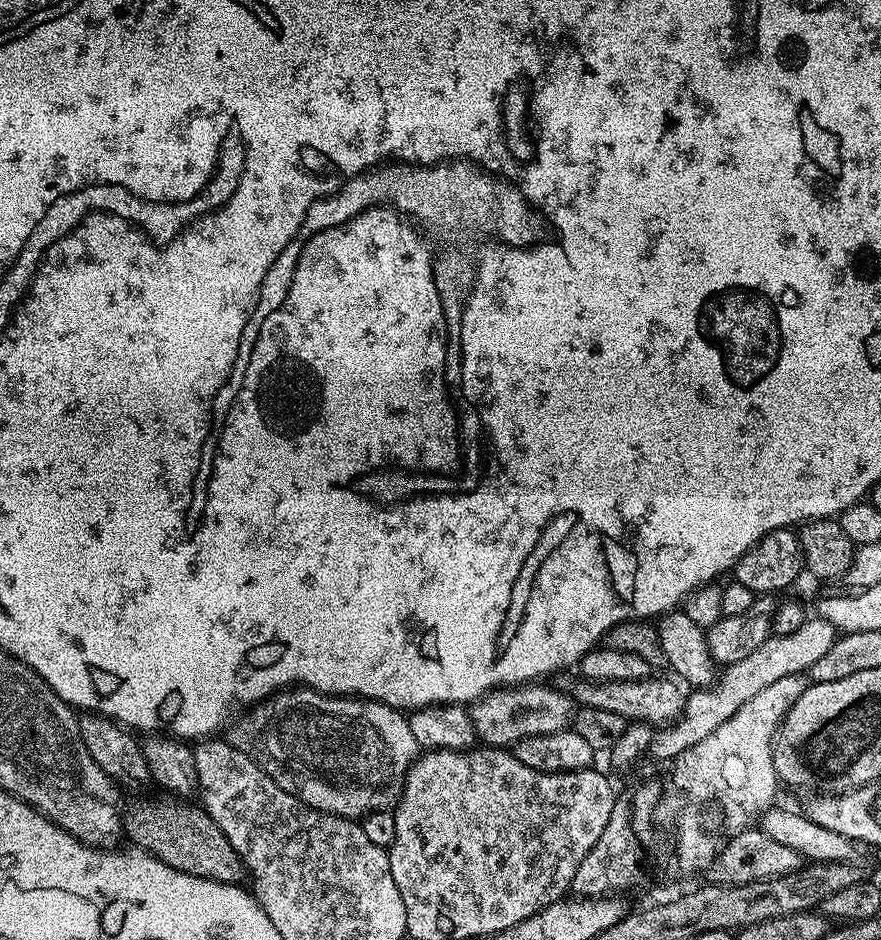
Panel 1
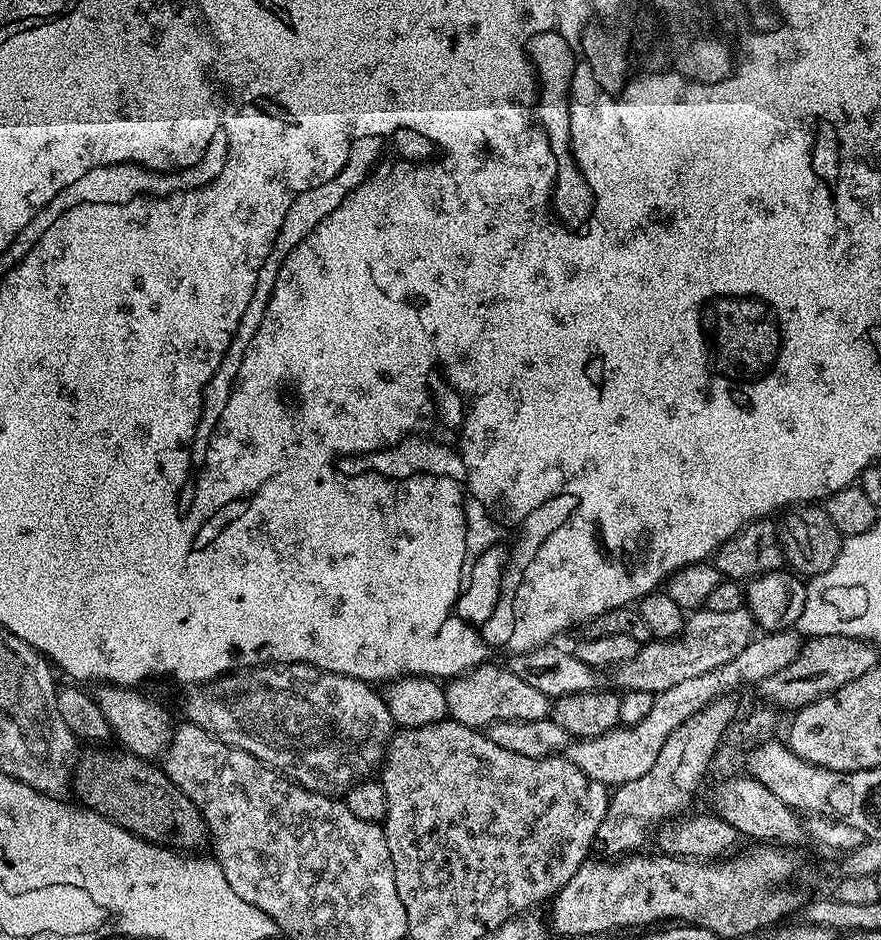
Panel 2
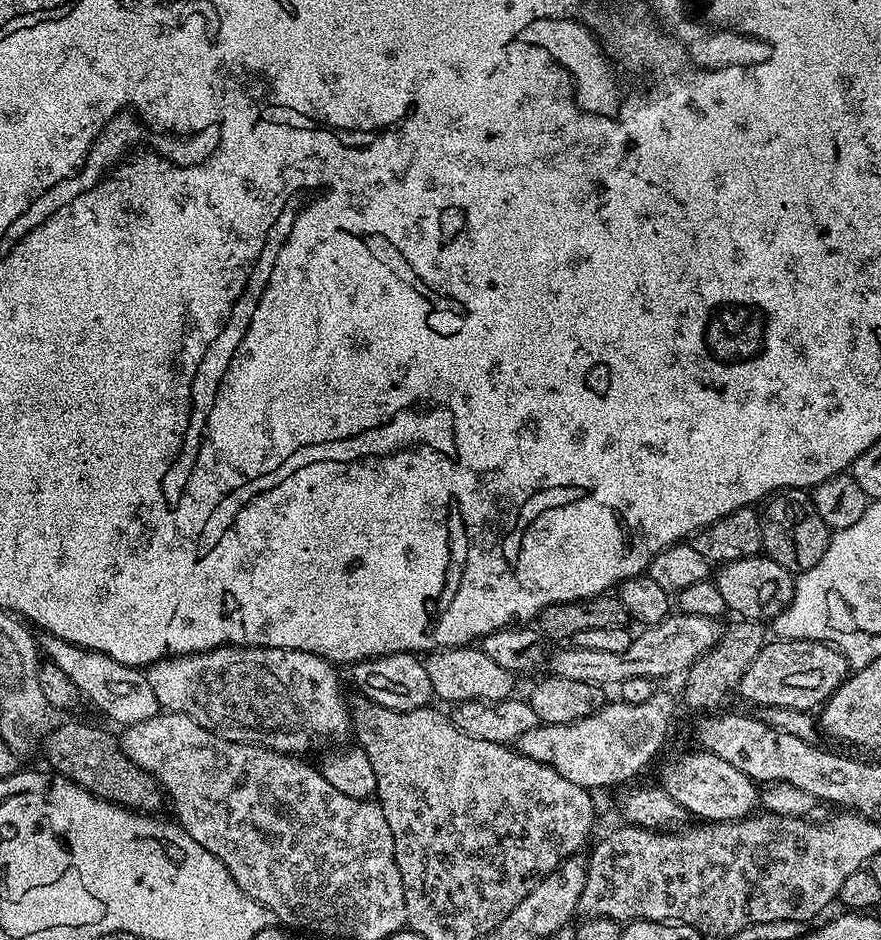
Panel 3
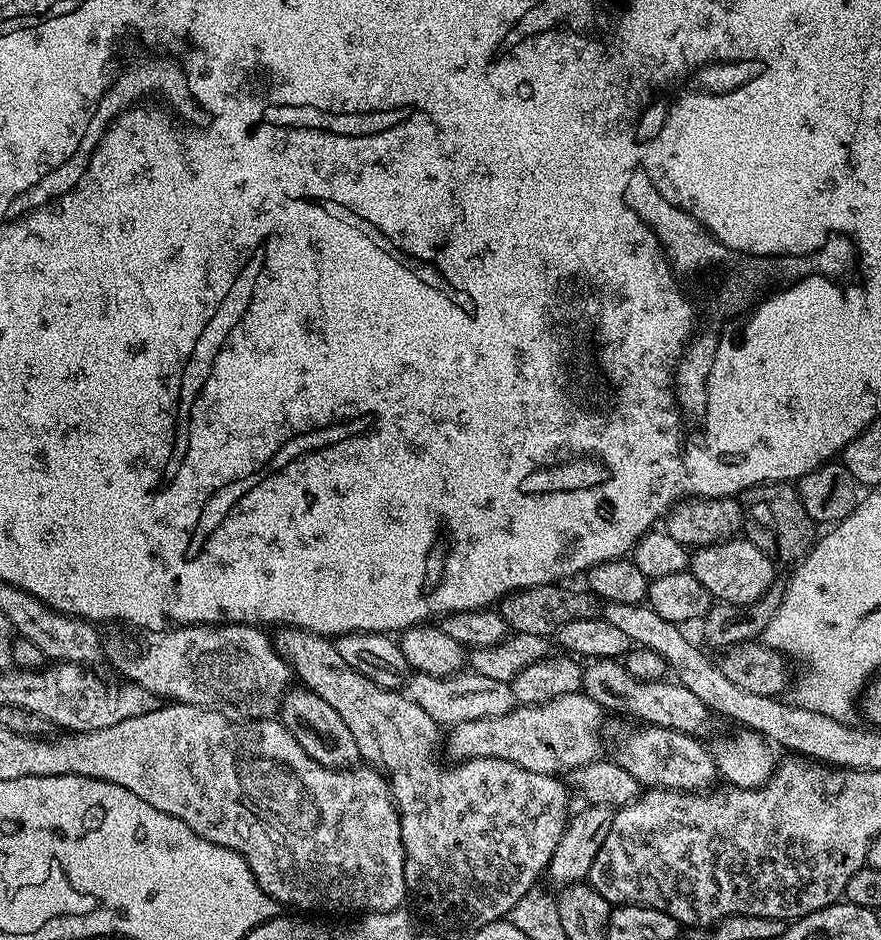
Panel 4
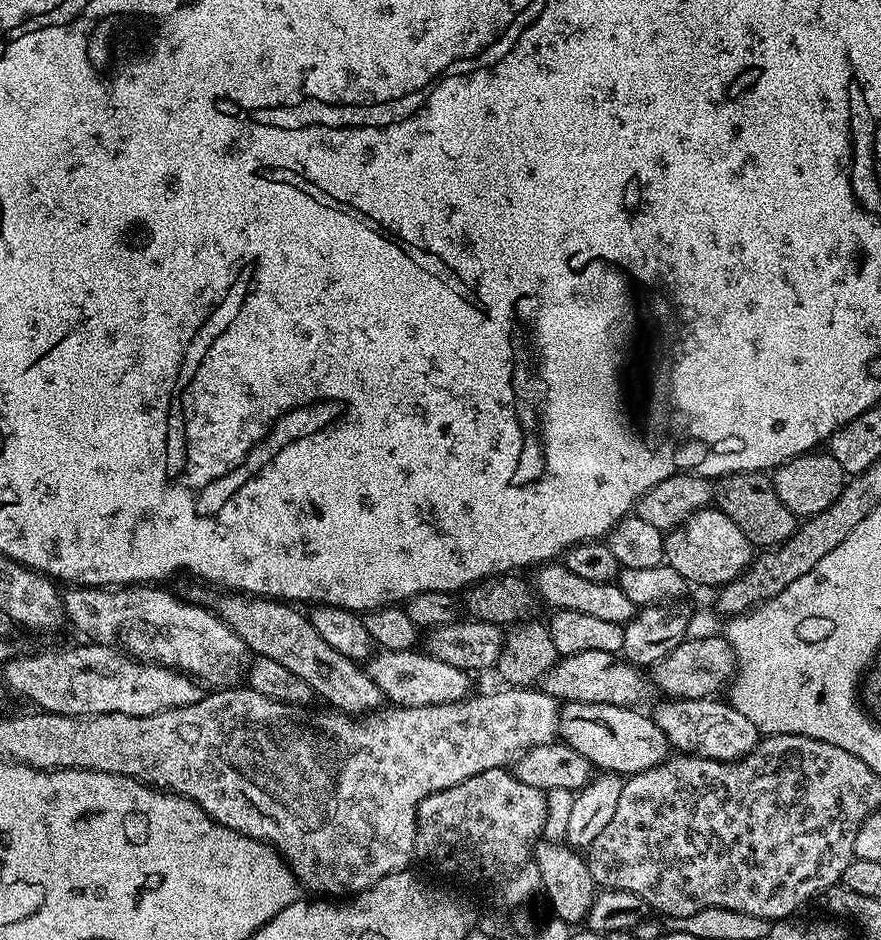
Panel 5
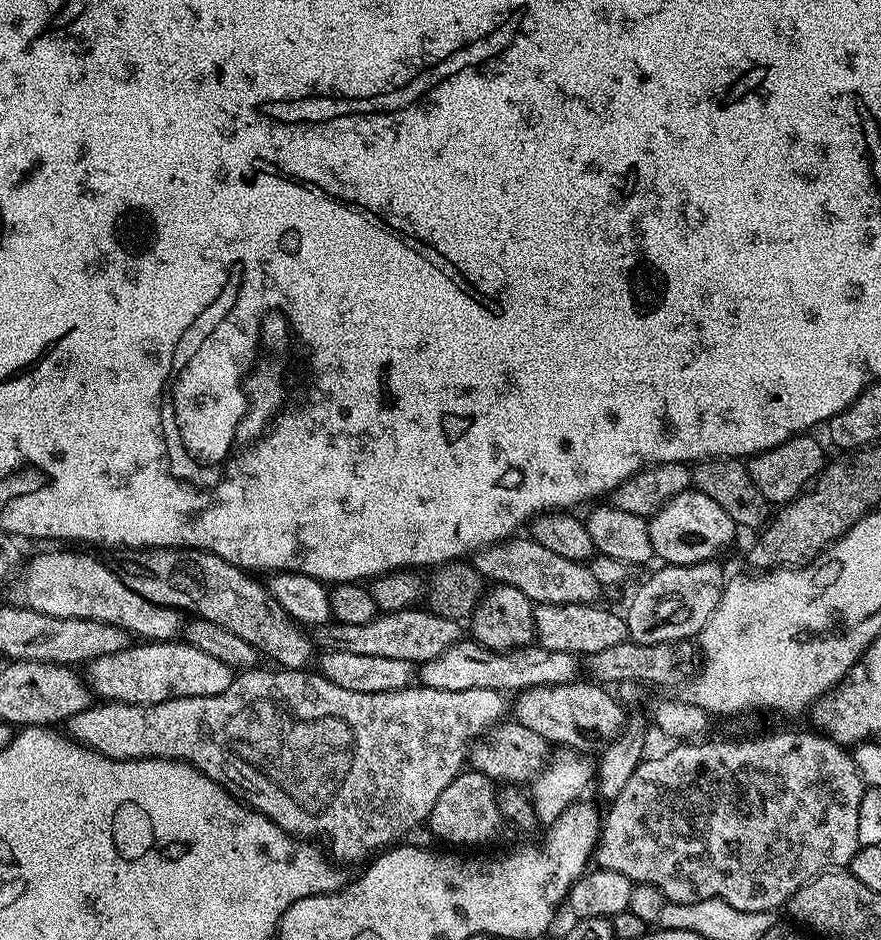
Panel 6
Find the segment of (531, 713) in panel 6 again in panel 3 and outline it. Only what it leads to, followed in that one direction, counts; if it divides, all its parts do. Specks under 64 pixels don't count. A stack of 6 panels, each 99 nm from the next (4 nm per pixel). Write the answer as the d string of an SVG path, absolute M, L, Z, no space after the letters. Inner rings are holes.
M695 750L696 752L684 752L681 756L676 756L664 769L660 772L659 787L666 790L666 794L670 794L670 798L674 798L674 802L678 802L684 807L685 813L692 812L704 822L715 822L718 820L741 820L744 816L753 815L758 808L758 784L746 774L742 774L742 770L730 766L730 762L725 762L723 758L718 758L718 754L707 750Z

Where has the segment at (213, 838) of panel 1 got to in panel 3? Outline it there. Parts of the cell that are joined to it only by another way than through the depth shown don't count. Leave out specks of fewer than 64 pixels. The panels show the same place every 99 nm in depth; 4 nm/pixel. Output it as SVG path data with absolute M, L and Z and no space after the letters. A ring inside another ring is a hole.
M60 724L57 728L55 725L42 741L43 752L53 773L74 781L87 792L92 792L103 800L109 800L111 804L120 804L123 808L130 808L134 812L149 814L159 813L161 811L159 808L165 807L166 797L158 781L149 772L142 770L142 766L135 764L124 753L121 741L117 737L115 740L104 728L95 728L92 724Z

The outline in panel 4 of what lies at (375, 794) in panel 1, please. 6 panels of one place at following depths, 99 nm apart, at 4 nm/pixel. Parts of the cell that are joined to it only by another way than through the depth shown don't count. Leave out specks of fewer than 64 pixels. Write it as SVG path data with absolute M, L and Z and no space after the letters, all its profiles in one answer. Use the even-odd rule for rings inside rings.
M193 624L172 631L161 635L157 644L139 644L136 640L127 640L120 632L112 632L103 637L102 652L106 660L124 675L125 681L150 690L150 694L164 702L193 704L196 708L213 710L221 706L225 709L237 708L253 721L271 720L281 711L284 694L290 688L288 679L292 680L294 673L276 652L270 636L264 633L267 631L246 624Z

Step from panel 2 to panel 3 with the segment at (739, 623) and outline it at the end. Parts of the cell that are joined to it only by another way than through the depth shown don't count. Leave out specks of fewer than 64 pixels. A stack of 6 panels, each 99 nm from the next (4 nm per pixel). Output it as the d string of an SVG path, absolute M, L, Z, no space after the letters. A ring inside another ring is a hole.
M670 614L660 624L645 627L644 632L633 635L630 646L622 654L609 654L603 650L582 650L575 646L560 646L552 656L551 675L574 678L576 682L601 686L620 685L626 678L650 678L663 681L663 676L675 672L687 673L696 661L705 656L722 635L722 624L717 618L704 618L698 614Z

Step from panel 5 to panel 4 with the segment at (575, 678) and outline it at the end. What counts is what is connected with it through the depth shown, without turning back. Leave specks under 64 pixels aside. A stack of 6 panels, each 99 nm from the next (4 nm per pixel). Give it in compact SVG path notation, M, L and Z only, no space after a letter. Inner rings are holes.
M619 659L615 660L593 660L582 672L583 695L591 698L605 713L617 712L620 716L634 716L645 725L654 728L669 728L684 732L687 736L703 737L708 723L714 720L714 714L686 686L679 682L665 682L655 680L654 682L642 682L630 674L630 670L624 668Z

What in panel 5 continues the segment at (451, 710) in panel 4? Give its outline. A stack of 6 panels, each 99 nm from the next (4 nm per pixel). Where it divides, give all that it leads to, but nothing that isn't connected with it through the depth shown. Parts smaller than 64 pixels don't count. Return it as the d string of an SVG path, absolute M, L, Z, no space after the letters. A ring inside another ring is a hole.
M424 650L406 652L377 651L367 661L368 677L378 686L381 697L389 705L405 708L406 706L434 706L435 704L452 704L469 695L469 673L461 668L450 666L438 658L429 656Z

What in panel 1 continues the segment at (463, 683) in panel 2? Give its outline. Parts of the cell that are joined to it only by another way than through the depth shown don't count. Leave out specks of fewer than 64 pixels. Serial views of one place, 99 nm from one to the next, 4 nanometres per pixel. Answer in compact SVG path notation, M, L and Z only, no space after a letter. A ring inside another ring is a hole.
M529 682L523 686L505 686L496 688L492 692L487 692L486 695L481 696L479 700L471 705L470 711L472 713L472 721L474 722L474 730L477 737L483 740L485 745L493 748L503 748L505 750L511 749L518 742L522 742L526 738L534 738L535 736L545 736L546 734L554 734L555 732L563 732L573 723L574 720L574 701L567 691L559 692L556 688L547 688L547 683L544 682Z

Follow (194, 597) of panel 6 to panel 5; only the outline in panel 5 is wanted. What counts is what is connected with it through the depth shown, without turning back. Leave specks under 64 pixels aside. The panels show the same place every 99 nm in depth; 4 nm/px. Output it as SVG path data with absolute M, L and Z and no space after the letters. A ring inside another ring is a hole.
M220 594L214 611L242 642L246 642L249 653L256 656L274 658L274 662L286 666L293 674L298 674L302 682L312 687L313 693L325 700L325 705L349 714L368 714L379 709L382 697L378 686L368 677L367 671L357 661L346 658L325 642L322 634L314 630L311 619L299 612L299 607L283 600L273 600L263 596L247 594Z

